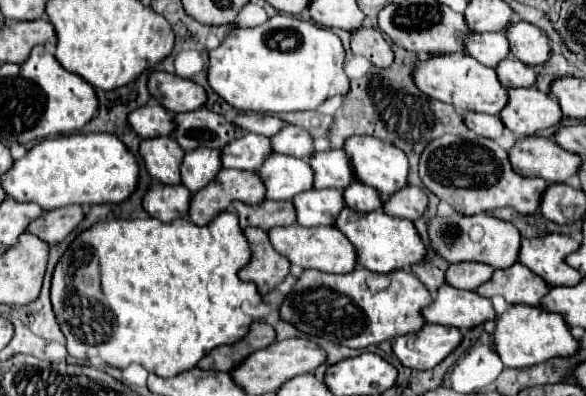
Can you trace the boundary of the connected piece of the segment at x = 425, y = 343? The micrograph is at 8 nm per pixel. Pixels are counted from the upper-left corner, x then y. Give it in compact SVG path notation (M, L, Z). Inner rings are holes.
M425 323L415 333L395 337L393 353L409 369L431 369L441 363L461 339L463 333L455 327Z

